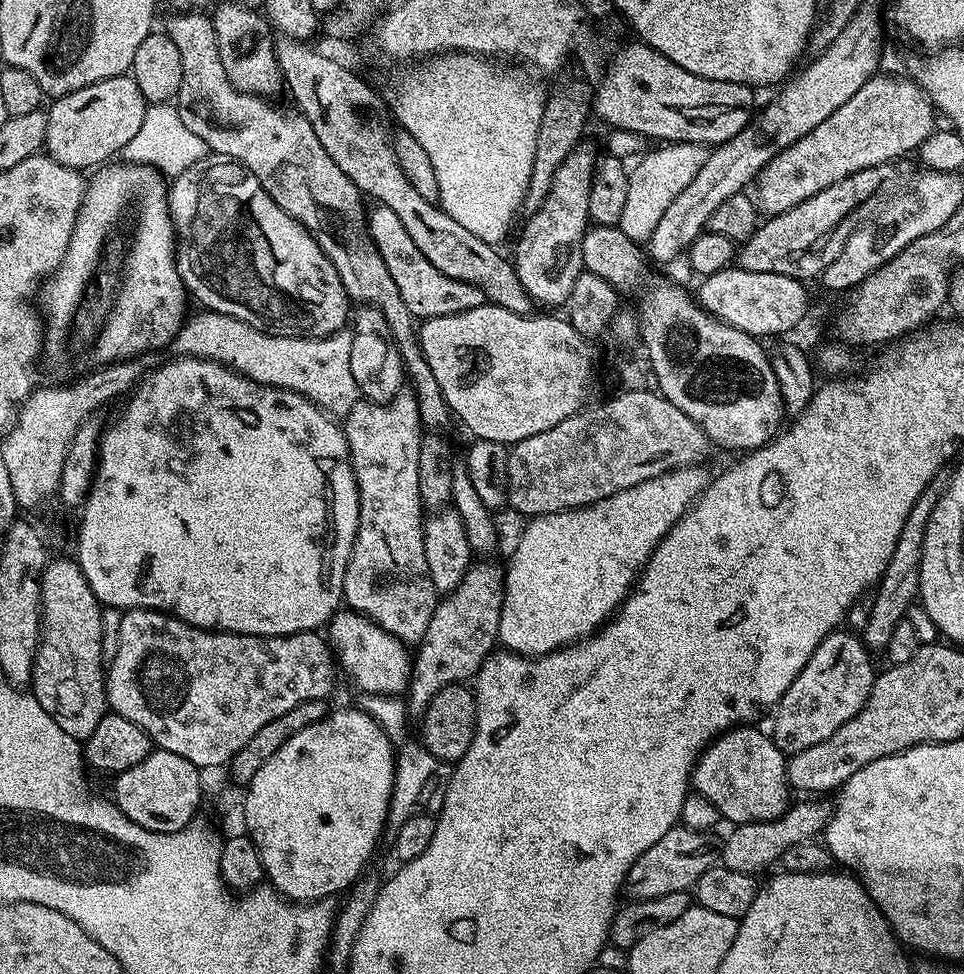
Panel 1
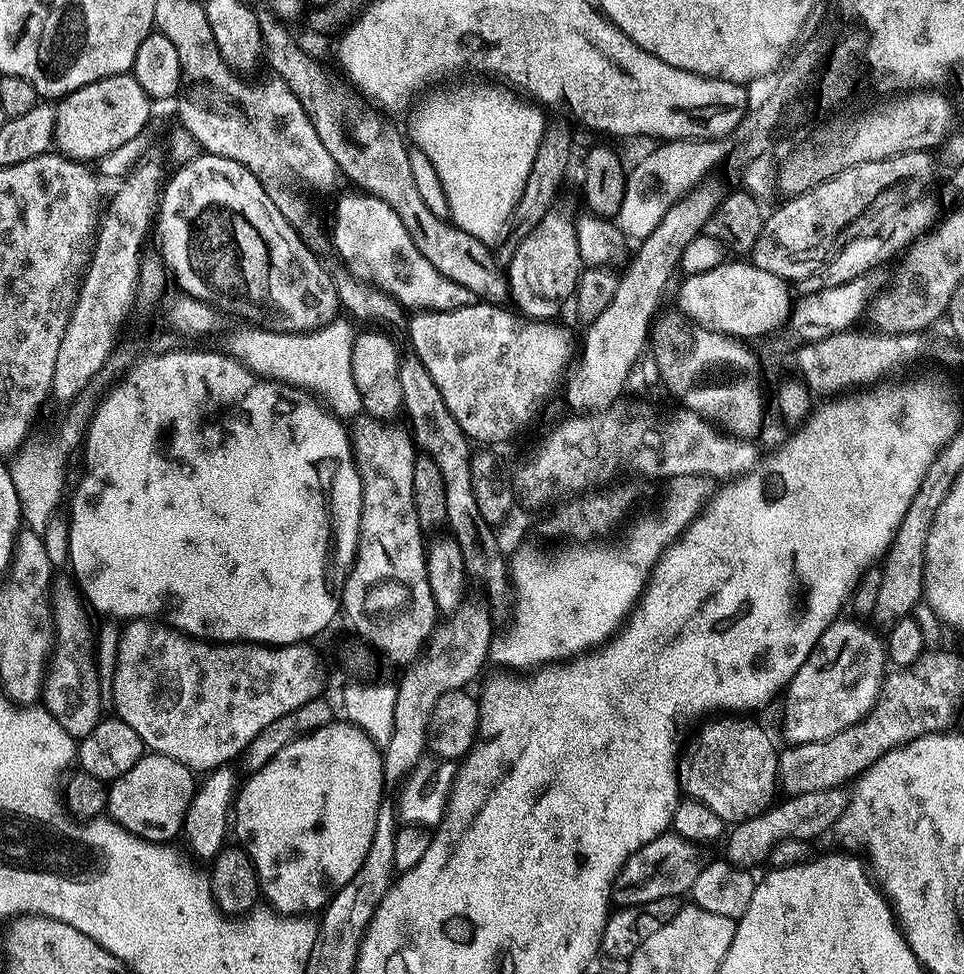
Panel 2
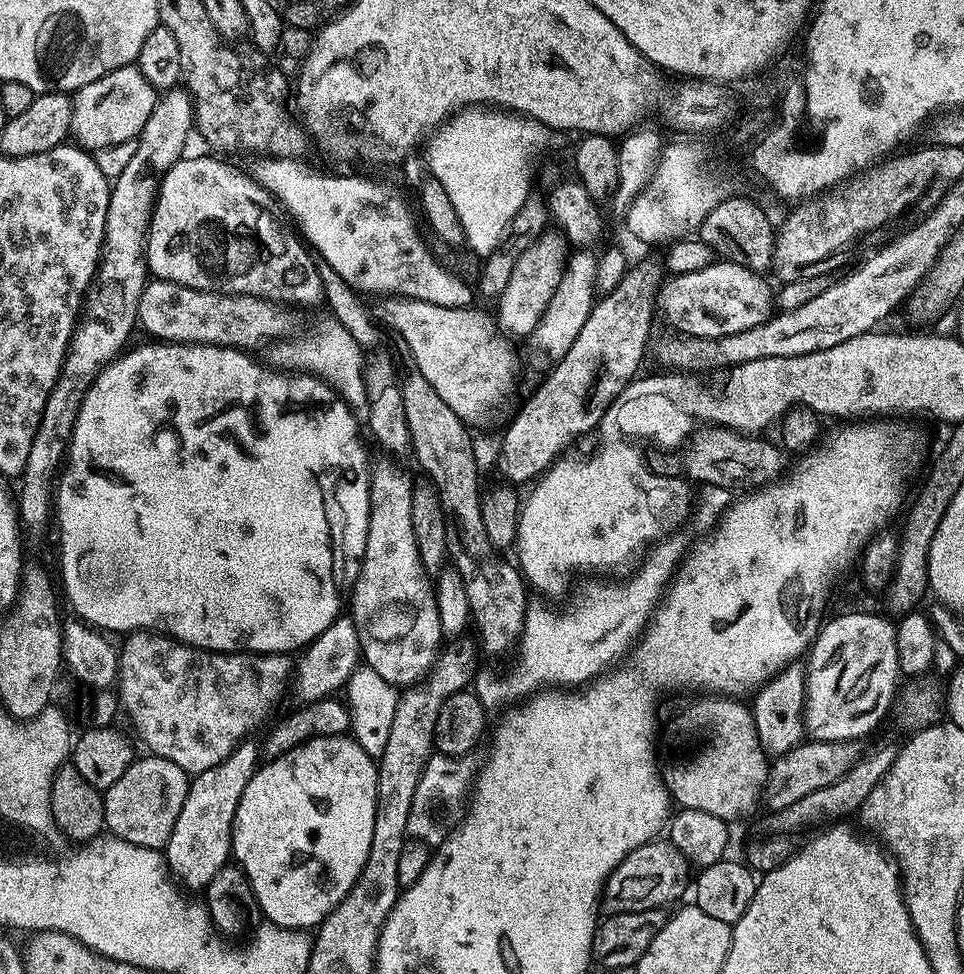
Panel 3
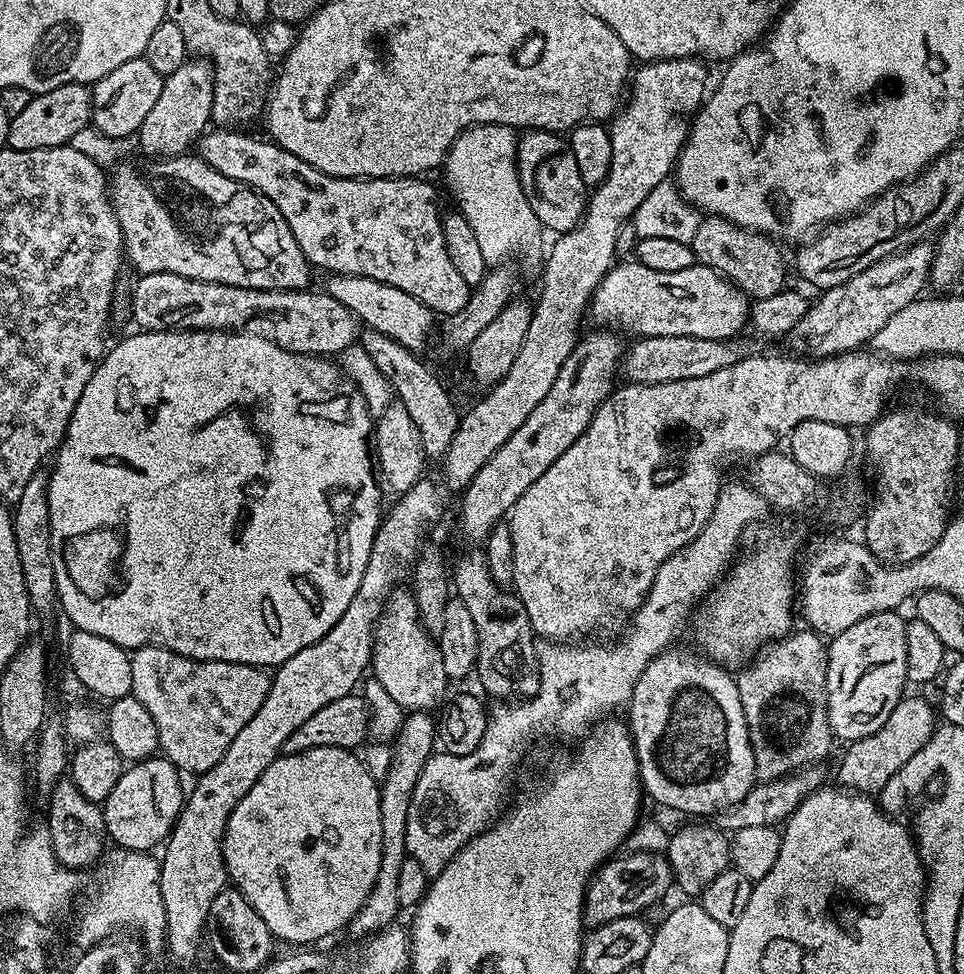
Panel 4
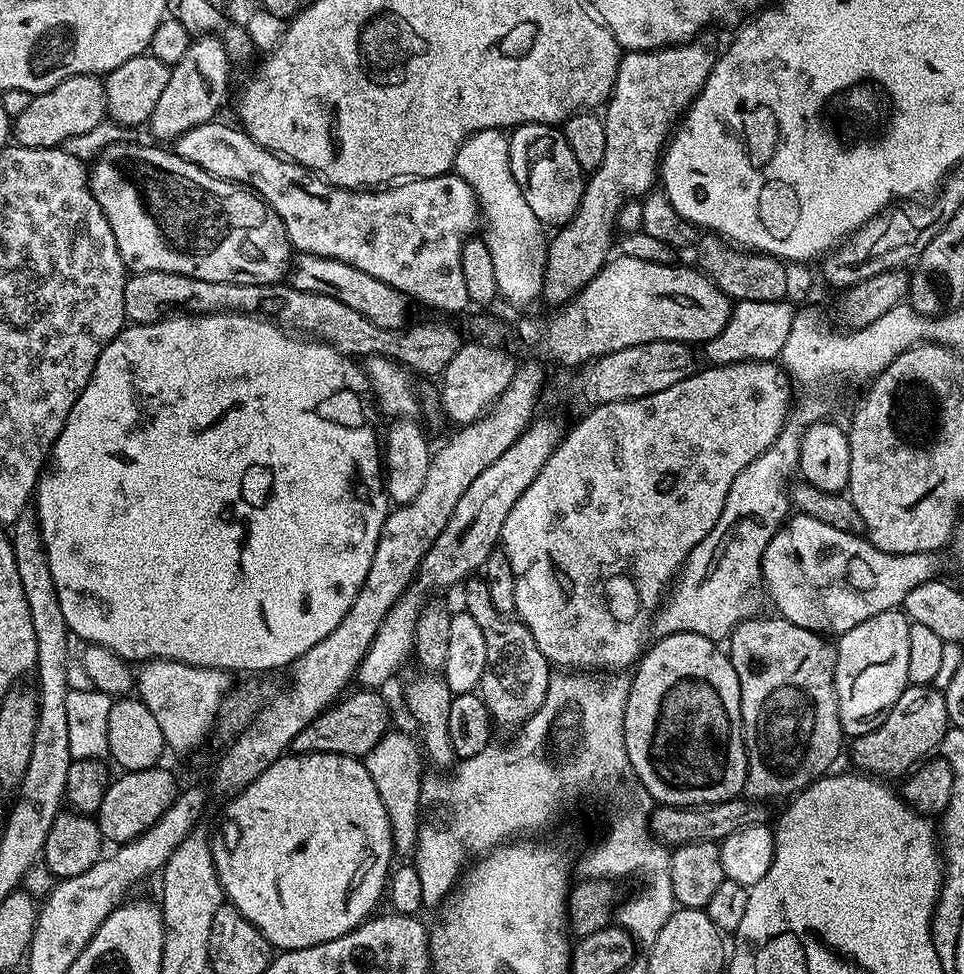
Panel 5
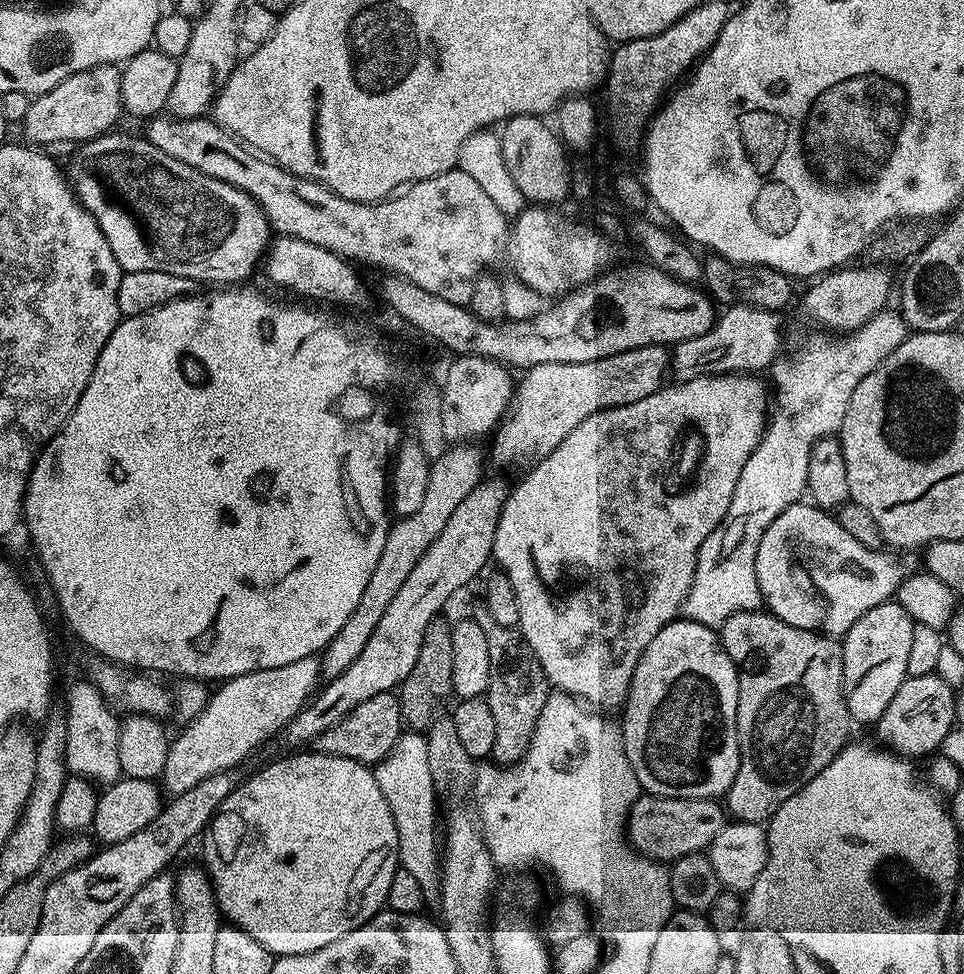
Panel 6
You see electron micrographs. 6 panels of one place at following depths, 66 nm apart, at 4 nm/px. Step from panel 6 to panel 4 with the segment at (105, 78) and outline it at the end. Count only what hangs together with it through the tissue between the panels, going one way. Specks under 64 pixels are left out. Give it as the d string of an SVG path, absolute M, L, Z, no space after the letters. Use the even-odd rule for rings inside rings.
M67 84L53 92L33 95L30 106L8 122L7 147L14 150L42 150L65 147L78 130L89 127L92 118L92 94L89 85Z

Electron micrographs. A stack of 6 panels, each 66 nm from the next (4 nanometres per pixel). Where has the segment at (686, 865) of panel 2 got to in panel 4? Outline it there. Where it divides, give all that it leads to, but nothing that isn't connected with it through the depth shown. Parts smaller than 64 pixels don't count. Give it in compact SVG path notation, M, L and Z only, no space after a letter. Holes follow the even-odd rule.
M632 852L627 855L601 864L584 889L584 922L589 929L614 918L647 913L647 908L658 903L667 894L668 887L673 887L674 877L667 855L658 852Z

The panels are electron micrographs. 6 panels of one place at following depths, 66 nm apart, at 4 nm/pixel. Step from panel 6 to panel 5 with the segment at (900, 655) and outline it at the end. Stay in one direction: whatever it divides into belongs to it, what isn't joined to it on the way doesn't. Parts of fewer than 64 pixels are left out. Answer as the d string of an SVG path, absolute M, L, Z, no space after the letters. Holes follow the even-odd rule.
M903 611L879 612L874 618L866 618L866 622L858 622L854 630L843 633L839 637L840 644L836 649L836 697L838 698L838 714L840 725L844 727L844 735L855 738L862 734L870 734L870 730L878 730L882 722L886 722L886 714L898 702L898 698L909 687L908 671L910 670L910 621Z

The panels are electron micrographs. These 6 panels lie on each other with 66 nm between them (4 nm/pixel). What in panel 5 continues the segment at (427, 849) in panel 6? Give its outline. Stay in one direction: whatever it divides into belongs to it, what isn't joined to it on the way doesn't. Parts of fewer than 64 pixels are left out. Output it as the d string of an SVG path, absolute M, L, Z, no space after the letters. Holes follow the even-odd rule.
M390 730L374 746L374 750L370 750L367 756L363 757L363 762L370 778L374 778L374 786L378 786L382 806L386 806L386 814L390 818L392 827L392 847L395 855L411 857L416 851L416 839L418 838L420 781L426 772L422 748L417 737Z

